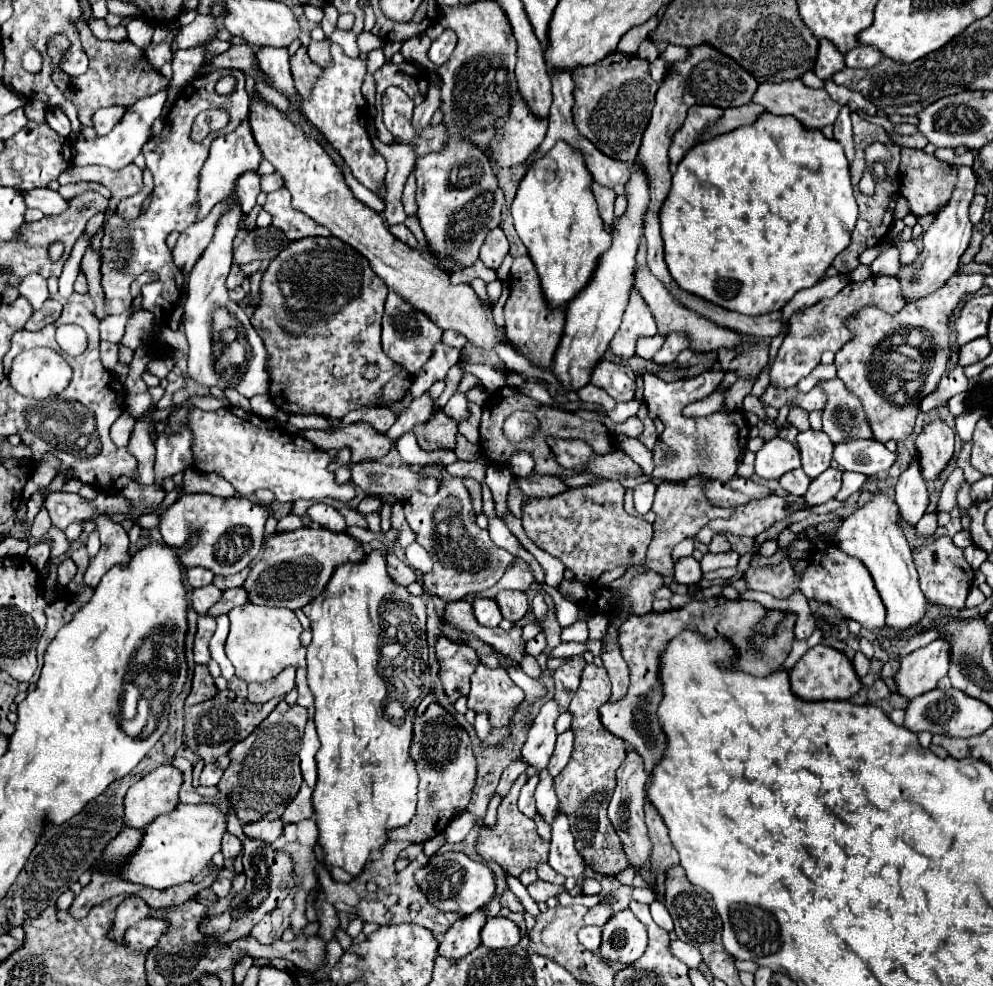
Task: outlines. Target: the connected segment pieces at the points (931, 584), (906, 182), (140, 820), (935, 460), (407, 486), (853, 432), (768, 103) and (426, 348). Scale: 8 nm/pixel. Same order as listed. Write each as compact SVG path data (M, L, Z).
M942 535L932 539L928 545L922 545L916 551L912 551L912 557L920 575L920 589L926 601L938 607L946 607L948 611L962 611L966 595L974 581L974 569L964 559L962 549L958 549L950 537Z
M902 147L902 161L900 161L900 175L902 175L902 195L910 203L910 211L914 215L936 215L938 209L948 203L952 187L956 183L956 167L948 165L946 161L936 159L920 149Z
M162 765L162 767L154 769L152 773L148 773L146 777L142 777L138 783L134 783L128 789L126 801L124 801L126 825L128 827L146 827L158 815L166 815L168 811L172 811L180 803L178 793L180 793L182 781L184 781L184 775L182 775L180 769L176 769L174 765Z
M934 421L916 437L916 449L924 463L924 481L936 481L954 457L954 429L944 421Z
M364 461L352 469L352 481L366 493L392 493L400 499L408 499L412 491L422 491L426 495L436 493L436 479L420 479L418 473L408 471L406 465L402 467L388 467L378 461Z
M840 379L824 381L824 389L828 393L828 403L822 411L822 431L834 441L846 441L848 437L872 437L868 425L864 423L864 409L854 395L844 391L844 383Z
M800 79L792 83L762 83L758 85L756 103L760 103L766 111L774 115L794 115L802 125L810 129L822 129L824 125L832 125L836 121L836 115L840 111L840 105L832 101L832 97L826 93L826 89L812 89L806 87Z
M394 291L388 293L386 311L384 311L384 319L382 319L382 347L384 347L384 353L394 363L402 365L410 375L418 373L430 361L440 337L442 337L442 331L432 321L428 321L428 317L424 313L416 311L416 307L412 307L408 301L400 299L400 295L396 295Z

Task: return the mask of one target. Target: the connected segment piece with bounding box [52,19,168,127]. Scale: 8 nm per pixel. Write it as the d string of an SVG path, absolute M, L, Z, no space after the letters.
M80 19L78 23L78 31L80 31L80 39L82 39L82 47L90 59L90 67L84 75L78 77L70 77L66 73L62 75L54 75L54 85L64 93L66 99L70 99L76 109L78 109L78 117L82 125L92 127L92 115L94 111L102 109L102 107L110 107L110 105L134 105L140 97L148 97L152 93L158 93L160 89L168 87L168 79L160 75L160 71L156 71L146 55L134 47L130 41L122 41L122 43L112 43L112 41L98 41L88 25L84 23L84 19Z

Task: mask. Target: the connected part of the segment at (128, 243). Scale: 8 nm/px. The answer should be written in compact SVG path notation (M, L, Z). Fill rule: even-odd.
M220 69L216 73L196 77L194 81L188 83L188 87L184 87L178 101L174 103L170 115L166 117L164 131L158 137L144 143L142 155L146 157L146 167L150 169L154 180L152 203L150 203L148 211L142 213L136 219L136 223L132 223L132 225L124 225L124 221L116 219L116 217L112 217L108 223L106 235L102 239L102 287L104 287L108 301L118 299L128 307L132 303L130 283L140 273L154 271L160 275L160 279L156 283L148 285L148 297L142 299L142 307L152 313L158 313L158 311L170 313L174 309L174 305L178 303L184 279L182 279L182 271L176 267L176 263L172 259L172 251L166 247L166 237L172 231L184 231L186 227L196 223L198 209L200 209L200 203L198 203L200 171L202 171L204 161L208 159L210 143L220 133L234 131L248 113L250 97L244 89L244 83L246 83L246 75L240 69ZM224 75L234 75L238 79L236 91L232 95L218 95L214 91L216 81ZM206 109L224 109L230 115L230 121L228 121L226 129L210 133L202 143L194 143L190 137L192 119L196 119Z

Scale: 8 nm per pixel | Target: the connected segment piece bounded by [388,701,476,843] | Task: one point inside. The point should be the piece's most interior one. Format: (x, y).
(442, 751)

